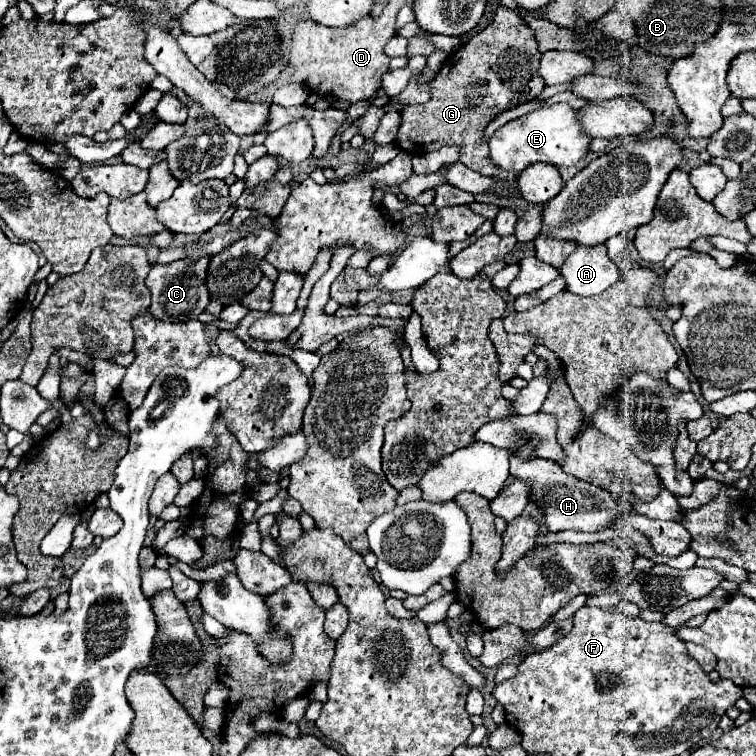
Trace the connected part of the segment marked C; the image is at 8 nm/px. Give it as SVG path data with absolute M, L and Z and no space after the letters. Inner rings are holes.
M202 255L198 259L180 259L168 265L152 265L146 285L152 291L150 313L160 321L184 323L196 319L210 303L210 291L206 287L206 271L210 265L210 255Z

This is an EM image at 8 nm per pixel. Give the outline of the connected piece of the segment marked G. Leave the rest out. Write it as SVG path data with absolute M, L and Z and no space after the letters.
M498 7L494 21L486 29L482 29L474 37L470 37L470 41L466 45L462 45L456 53L452 53L444 61L440 73L430 83L430 101L416 105L416 107L408 107L402 111L402 125L396 135L398 147L410 155L422 155L426 151L436 151L442 145L456 145L456 147L460 147L460 161L466 167L478 171L480 175L506 181L506 183L510 183L510 187L516 187L516 173L508 173L508 171L500 169L498 165L492 165L484 129L498 113L512 109L516 105L522 105L522 103L536 99L540 95L540 91L544 89L544 79L538 75L540 57L542 57L542 53L538 51L536 35L526 25L526 21L512 9Z

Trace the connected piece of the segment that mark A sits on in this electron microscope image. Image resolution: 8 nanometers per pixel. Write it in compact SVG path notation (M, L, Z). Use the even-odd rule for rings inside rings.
M576 247L560 275L566 281L566 291L574 295L594 297L606 291L616 279L616 265L606 255L606 247Z

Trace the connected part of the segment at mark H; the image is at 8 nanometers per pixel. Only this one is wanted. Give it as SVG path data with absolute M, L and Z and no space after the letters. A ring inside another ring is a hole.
M510 453L510 475L514 479L530 483L530 501L538 505L538 509L544 515L546 531L556 533L564 529L576 529L576 531L602 531L602 523L610 523L618 515L614 497L608 491L596 489L592 483L574 479L572 475L566 475L558 463L548 459L522 459L516 453Z

